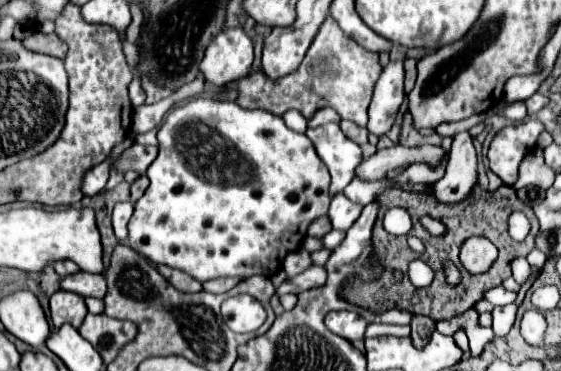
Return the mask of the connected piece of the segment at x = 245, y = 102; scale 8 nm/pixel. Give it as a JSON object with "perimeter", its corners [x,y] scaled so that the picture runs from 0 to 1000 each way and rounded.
{"perimeter":[[[585,46],[524,197],[488,218],[471,202],[471,191],[449,191],[435,213],[424,213],[424,283],[442,294],[474,294],[488,310],[506,310],[513,294],[531,294],[545,321],[553,321],[563,294],[592,288],[610,321],[624,321],[635,337],[652,342],[656,283],[677,186],[674,148],[635,121],[606,84],[602,62]]]}

